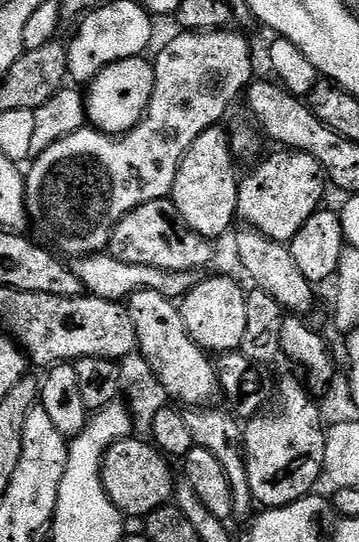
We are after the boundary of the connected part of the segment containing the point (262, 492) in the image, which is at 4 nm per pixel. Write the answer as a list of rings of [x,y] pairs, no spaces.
[[[284,378],[274,390],[276,411],[261,413],[244,426],[244,459],[250,492],[261,507],[289,506],[309,497],[324,474],[326,456],[325,423],[320,423],[317,399],[308,393],[301,379]]]

